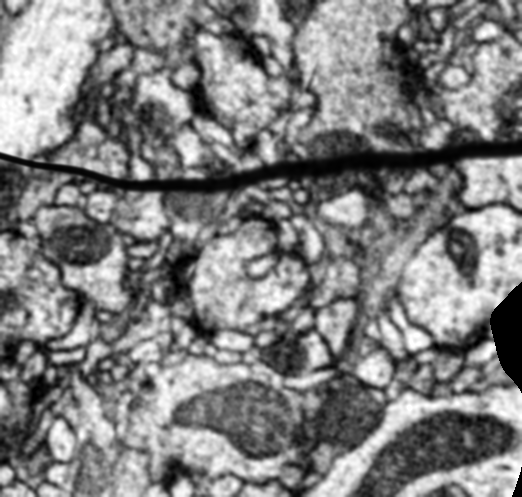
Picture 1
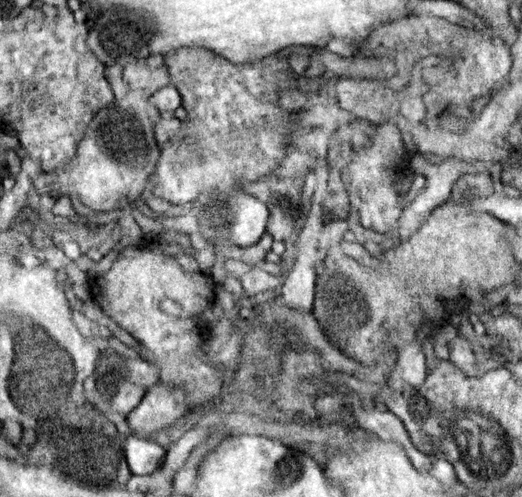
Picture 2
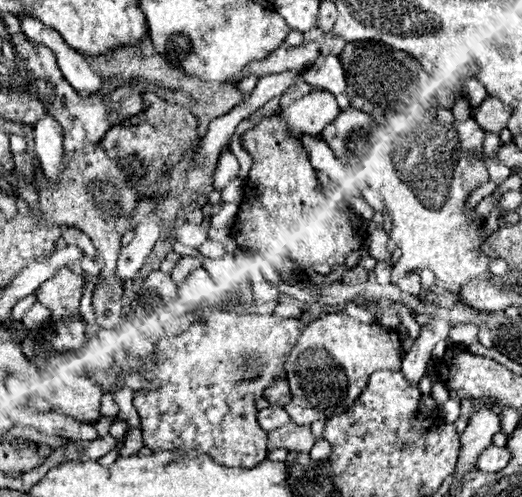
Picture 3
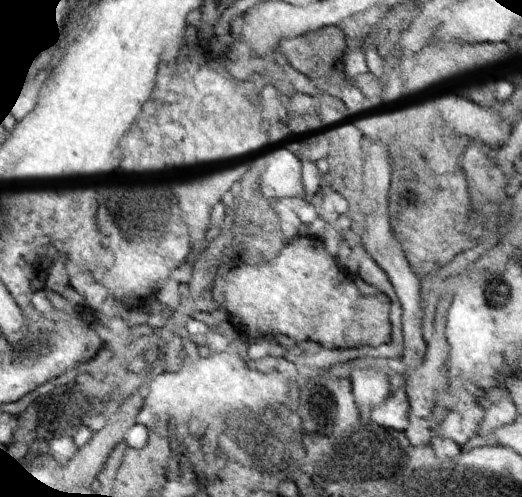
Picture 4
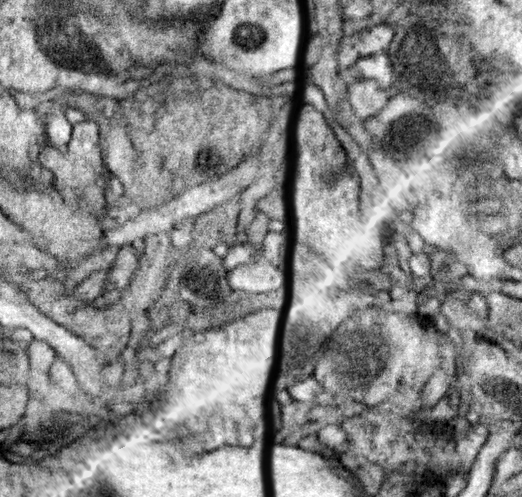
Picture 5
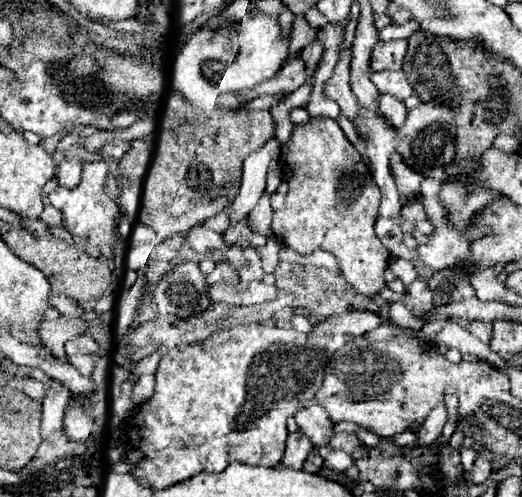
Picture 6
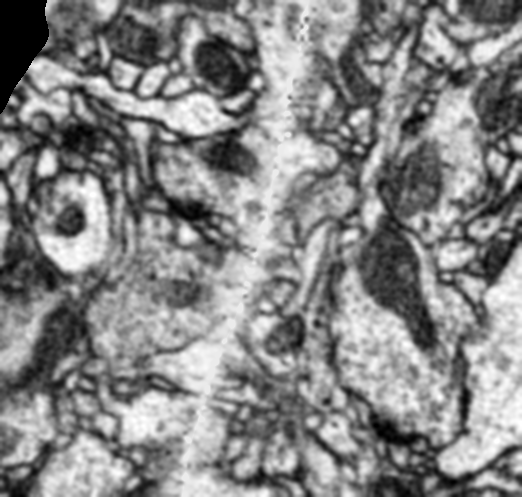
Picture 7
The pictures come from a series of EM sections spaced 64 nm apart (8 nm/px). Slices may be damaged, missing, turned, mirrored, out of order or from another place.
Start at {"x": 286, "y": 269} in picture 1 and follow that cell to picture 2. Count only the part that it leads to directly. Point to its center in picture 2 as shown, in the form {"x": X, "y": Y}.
{"x": 149, "y": 296}

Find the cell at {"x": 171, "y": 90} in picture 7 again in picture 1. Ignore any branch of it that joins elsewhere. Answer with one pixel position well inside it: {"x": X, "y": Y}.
{"x": 333, "y": 322}

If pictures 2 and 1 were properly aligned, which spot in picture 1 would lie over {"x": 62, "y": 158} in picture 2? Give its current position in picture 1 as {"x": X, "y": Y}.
{"x": 67, "y": 309}

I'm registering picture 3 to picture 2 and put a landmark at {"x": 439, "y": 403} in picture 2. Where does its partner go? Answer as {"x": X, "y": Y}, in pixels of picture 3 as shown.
{"x": 25, "y": 92}

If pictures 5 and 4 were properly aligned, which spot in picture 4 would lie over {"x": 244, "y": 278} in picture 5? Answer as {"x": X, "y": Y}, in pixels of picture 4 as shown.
{"x": 287, "y": 167}

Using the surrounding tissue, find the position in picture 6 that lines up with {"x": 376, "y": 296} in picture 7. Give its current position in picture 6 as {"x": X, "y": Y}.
{"x": 252, "y": 367}

